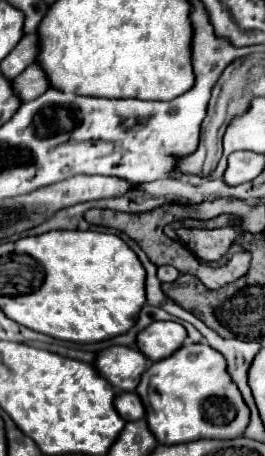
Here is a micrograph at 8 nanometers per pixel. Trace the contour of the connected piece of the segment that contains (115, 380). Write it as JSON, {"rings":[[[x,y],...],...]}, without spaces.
{"rings":[[[109,346],[97,354],[95,368],[115,392],[135,392],[147,368],[147,358],[143,352],[129,346]]]}

